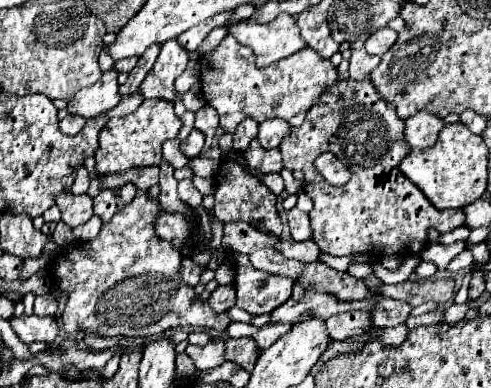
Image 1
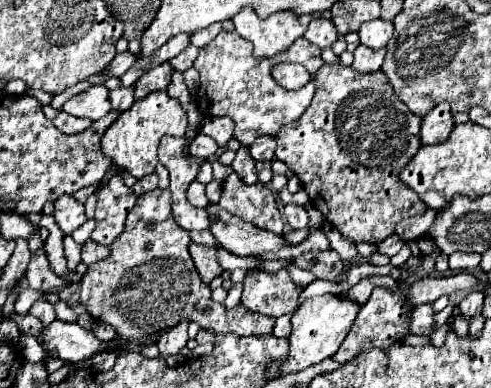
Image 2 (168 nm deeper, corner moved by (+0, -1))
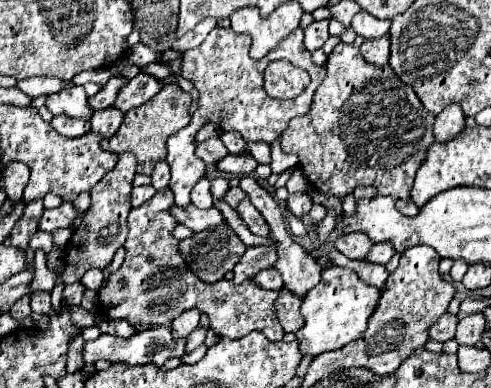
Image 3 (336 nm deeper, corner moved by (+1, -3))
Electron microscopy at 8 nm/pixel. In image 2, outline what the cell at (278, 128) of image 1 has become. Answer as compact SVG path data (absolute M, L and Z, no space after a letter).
M271 135L257 137L249 151L251 151L251 157L255 161L271 161L273 159L273 151L275 151L275 137L271 137Z

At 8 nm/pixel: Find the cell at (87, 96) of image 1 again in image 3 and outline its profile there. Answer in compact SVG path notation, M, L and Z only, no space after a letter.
M66 87L58 93L52 93L46 97L46 107L52 115L68 115L68 117L80 117L90 119L90 107L88 97L84 93L84 87Z

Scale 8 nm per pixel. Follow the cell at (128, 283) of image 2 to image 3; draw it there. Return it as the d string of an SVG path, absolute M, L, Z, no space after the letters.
M162 189L142 207L130 211L130 231L124 245L126 261L116 273L108 277L106 285L98 293L100 307L104 311L110 311L110 319L126 319L134 327L170 325L172 319L178 317L182 311L198 307L210 317L210 329L214 329L220 337L240 339L252 331L260 331L270 341L282 341L284 329L278 323L274 311L274 299L278 299L278 291L262 289L252 279L246 279L242 283L222 279L210 285L200 281L186 267L182 255L178 253L178 241L172 237L172 229L178 225L176 219L170 215L172 203L172 191Z

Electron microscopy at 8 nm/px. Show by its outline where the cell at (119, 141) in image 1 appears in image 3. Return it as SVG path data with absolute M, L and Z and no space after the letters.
M168 83L142 107L130 109L124 115L120 129L110 139L102 139L100 145L102 149L112 153L124 153L124 151L134 153L138 157L138 173L152 175L154 165L166 159L166 139L190 123L190 111L188 111L190 103L192 103L190 93L180 89L180 85L176 83Z

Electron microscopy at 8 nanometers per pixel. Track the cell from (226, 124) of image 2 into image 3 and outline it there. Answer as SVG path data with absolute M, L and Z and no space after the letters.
M226 131L220 135L222 143L226 145L226 149L234 155L242 155L242 153L248 153L248 147L246 147L246 141L236 133L236 131Z

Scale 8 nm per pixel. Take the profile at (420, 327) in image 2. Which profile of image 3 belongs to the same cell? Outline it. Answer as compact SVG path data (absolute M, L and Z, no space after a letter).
M450 313L442 315L442 319L430 327L430 339L440 341L440 343L446 343L446 341L454 339L456 325L458 325L458 317L456 315L450 315Z

